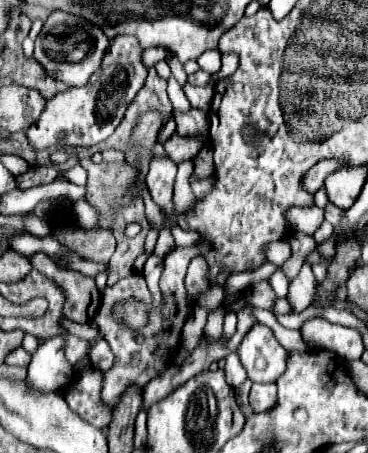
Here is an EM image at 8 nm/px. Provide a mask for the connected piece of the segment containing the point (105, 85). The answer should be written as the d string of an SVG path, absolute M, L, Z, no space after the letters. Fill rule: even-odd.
M116 37L102 61L100 71L90 79L88 85L72 87L46 101L44 113L26 131L32 149L44 151L60 143L70 147L94 147L106 141L114 133L116 125L120 125L128 105L144 85L146 67L142 65L140 55L142 49L134 37Z

